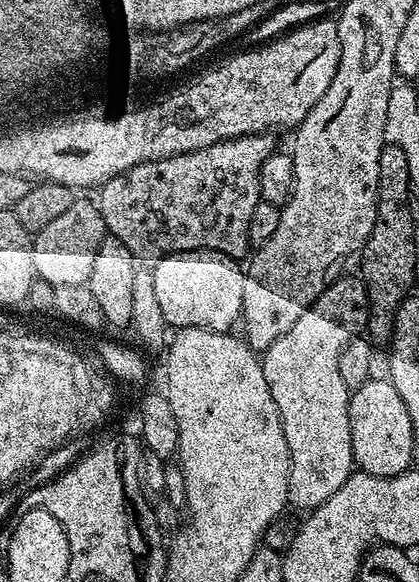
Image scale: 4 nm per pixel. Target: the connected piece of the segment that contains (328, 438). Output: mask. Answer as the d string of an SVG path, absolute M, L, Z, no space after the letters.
M340 279L329 282L323 293L318 296L298 317L297 323L274 345L263 352L264 376L266 385L270 385L270 393L274 397L274 405L280 410L282 429L286 433L286 445L290 449L290 481L288 482L288 501L294 508L311 509L322 505L326 497L338 493L344 482L352 476L354 460L352 458L352 442L350 441L350 413L348 412L348 396L350 394L346 381L342 381L340 358L342 349L357 338L368 326L368 291L364 288L364 280Z

